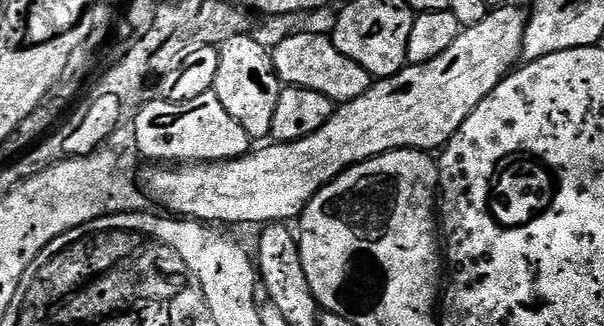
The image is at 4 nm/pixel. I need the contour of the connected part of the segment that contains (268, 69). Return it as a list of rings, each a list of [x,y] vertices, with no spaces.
[[[252,34],[240,35],[220,44],[219,69],[211,90],[219,97],[223,109],[227,109],[227,113],[247,129],[250,140],[265,141],[273,133],[275,109],[279,106],[283,84],[273,64],[272,50],[253,38]]]

